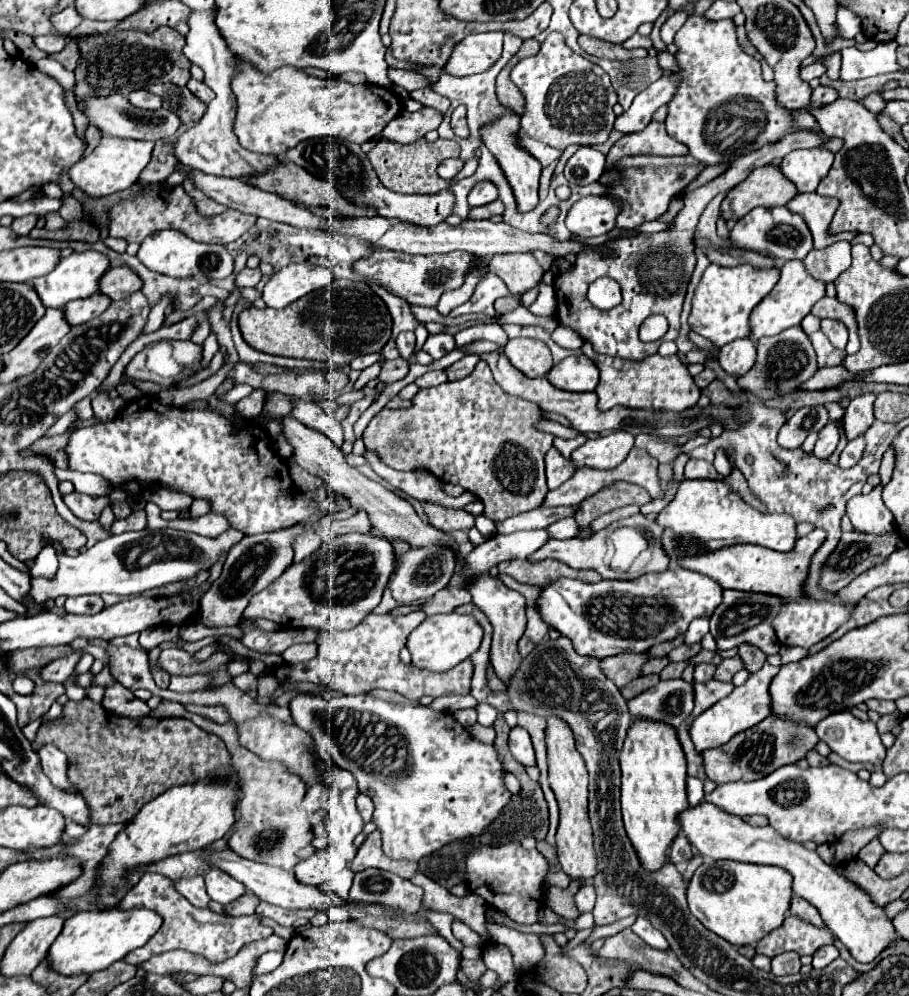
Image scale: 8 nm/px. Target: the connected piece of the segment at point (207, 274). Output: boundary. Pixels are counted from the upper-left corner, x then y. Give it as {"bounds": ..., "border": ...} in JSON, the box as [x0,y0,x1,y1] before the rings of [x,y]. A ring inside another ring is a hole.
{"bounds":[137,230,232,278],"border":[[[162,230],[144,238],[137,253],[138,259],[150,270],[174,276],[174,278],[190,278],[202,272],[204,278],[226,278],[232,274],[232,256],[220,244],[204,244],[184,236],[178,230]]]}

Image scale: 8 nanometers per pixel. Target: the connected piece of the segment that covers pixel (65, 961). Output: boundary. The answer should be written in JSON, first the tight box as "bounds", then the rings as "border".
{"bounds":[48,908,162,974],"border":[[[146,908],[140,910],[92,910],[92,912],[78,912],[70,916],[60,932],[60,938],[52,944],[48,952],[48,960],[60,974],[92,974],[98,970],[108,968],[112,962],[122,960],[132,950],[144,946],[162,926],[162,918]]]}

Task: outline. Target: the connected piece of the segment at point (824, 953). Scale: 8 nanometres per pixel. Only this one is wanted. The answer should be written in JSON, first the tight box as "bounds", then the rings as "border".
{"bounds":[812,946,838,968],"border":[[[822,946],[814,952],[814,960],[812,960],[812,968],[824,968],[828,966],[832,960],[836,960],[838,950],[836,946]]]}

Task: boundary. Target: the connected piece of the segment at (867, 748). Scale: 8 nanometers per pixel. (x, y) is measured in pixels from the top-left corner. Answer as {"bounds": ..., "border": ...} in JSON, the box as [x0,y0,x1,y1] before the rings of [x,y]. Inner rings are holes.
{"bounds":[816,710,886,786],"border":[[[842,710],[842,712],[834,712],[834,714],[826,716],[824,720],[820,720],[816,724],[816,732],[818,732],[820,740],[826,742],[832,748],[832,752],[840,754],[842,758],[846,758],[850,762],[872,762],[876,766],[876,772],[868,780],[872,786],[882,786],[886,782],[886,776],[880,770],[880,764],[884,760],[886,748],[880,742],[880,734],[878,734],[874,722],[870,722],[870,720],[868,722],[862,722],[850,710]]]}

